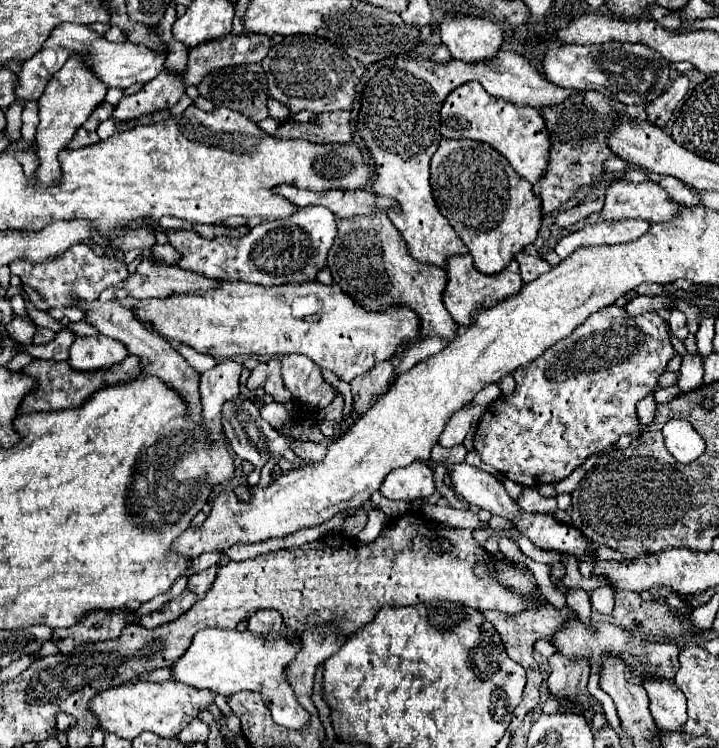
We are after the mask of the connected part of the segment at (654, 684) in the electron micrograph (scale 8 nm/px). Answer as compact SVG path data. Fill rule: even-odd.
M650 680L644 686L650 698L650 714L662 732L682 732L686 724L686 698L672 680Z

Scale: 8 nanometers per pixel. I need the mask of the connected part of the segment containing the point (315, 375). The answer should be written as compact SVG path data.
M282 356L282 376L286 388L298 400L298 404L326 408L334 400L334 388L322 378L318 364L306 356Z

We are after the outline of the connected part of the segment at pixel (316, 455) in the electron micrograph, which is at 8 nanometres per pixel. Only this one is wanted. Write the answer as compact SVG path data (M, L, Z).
M292 442L290 444L294 454L306 462L318 462L326 454L326 444L316 444L316 442Z

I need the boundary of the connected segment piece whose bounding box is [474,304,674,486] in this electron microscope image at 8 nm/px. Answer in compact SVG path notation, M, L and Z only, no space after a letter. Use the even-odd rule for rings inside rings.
M616 304L606 306L588 316L570 336L558 340L558 344L546 348L534 362L512 374L516 390L510 396L500 396L486 408L476 426L474 448L484 464L490 464L522 486L556 484L582 466L588 456L610 448L618 436L640 436L636 404L654 390L658 376L666 370L672 356L674 348L670 344L668 326L660 314L630 316Z

